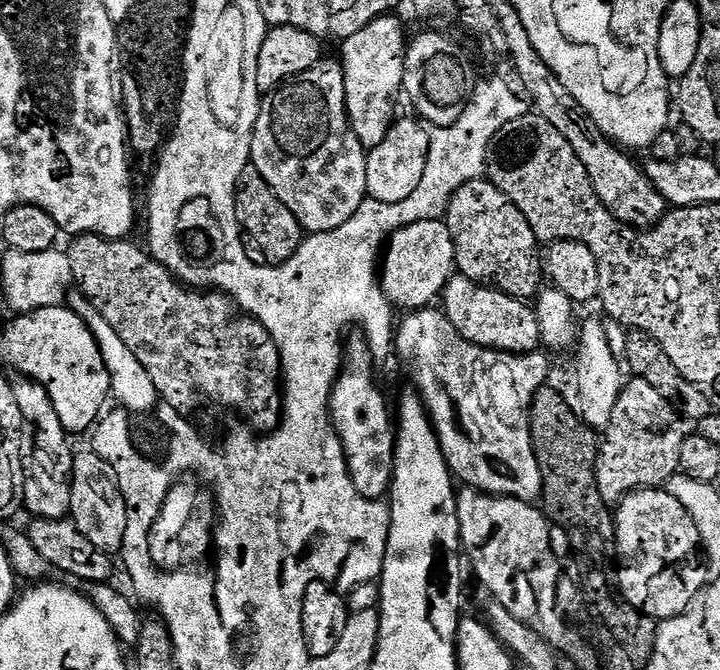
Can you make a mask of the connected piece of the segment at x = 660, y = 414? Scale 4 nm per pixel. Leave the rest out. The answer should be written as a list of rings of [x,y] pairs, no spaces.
[[[632,378],[625,383],[596,458],[598,490],[602,490],[602,498],[608,505],[619,505],[629,492],[639,488],[667,485],[670,477],[680,472],[680,451],[686,435],[684,427],[685,421],[676,407],[666,402],[650,382]]]

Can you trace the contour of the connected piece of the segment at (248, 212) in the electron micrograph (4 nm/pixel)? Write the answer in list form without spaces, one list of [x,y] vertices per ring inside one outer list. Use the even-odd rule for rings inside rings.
[[[255,170],[249,171],[241,179],[235,189],[235,196],[234,209],[237,212],[239,227],[243,235],[248,235],[253,246],[260,251],[260,260],[269,265],[285,264],[306,239],[306,233],[300,227],[298,218],[292,213],[290,206],[286,206],[286,202],[282,202],[282,198],[274,194],[272,187]]]

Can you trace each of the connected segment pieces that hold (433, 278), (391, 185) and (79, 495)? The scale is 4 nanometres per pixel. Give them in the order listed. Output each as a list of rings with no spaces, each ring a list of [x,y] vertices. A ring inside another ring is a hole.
[[[441,219],[416,222],[400,228],[389,237],[383,256],[384,276],[382,272],[382,287],[388,296],[388,300],[397,309],[419,310],[429,307],[433,303],[432,299],[435,296],[437,299],[443,293],[444,287],[448,285],[449,280],[457,271],[456,243],[453,240],[453,235],[450,234],[447,223]]]
[[[397,119],[392,129],[368,152],[368,165],[366,166],[366,182],[368,183],[368,196],[378,202],[402,202],[418,190],[418,182],[426,174],[426,162],[430,150],[429,129],[423,128],[416,120]]]
[[[94,450],[73,457],[70,518],[90,542],[108,555],[119,553],[125,542],[128,507],[114,468]]]

